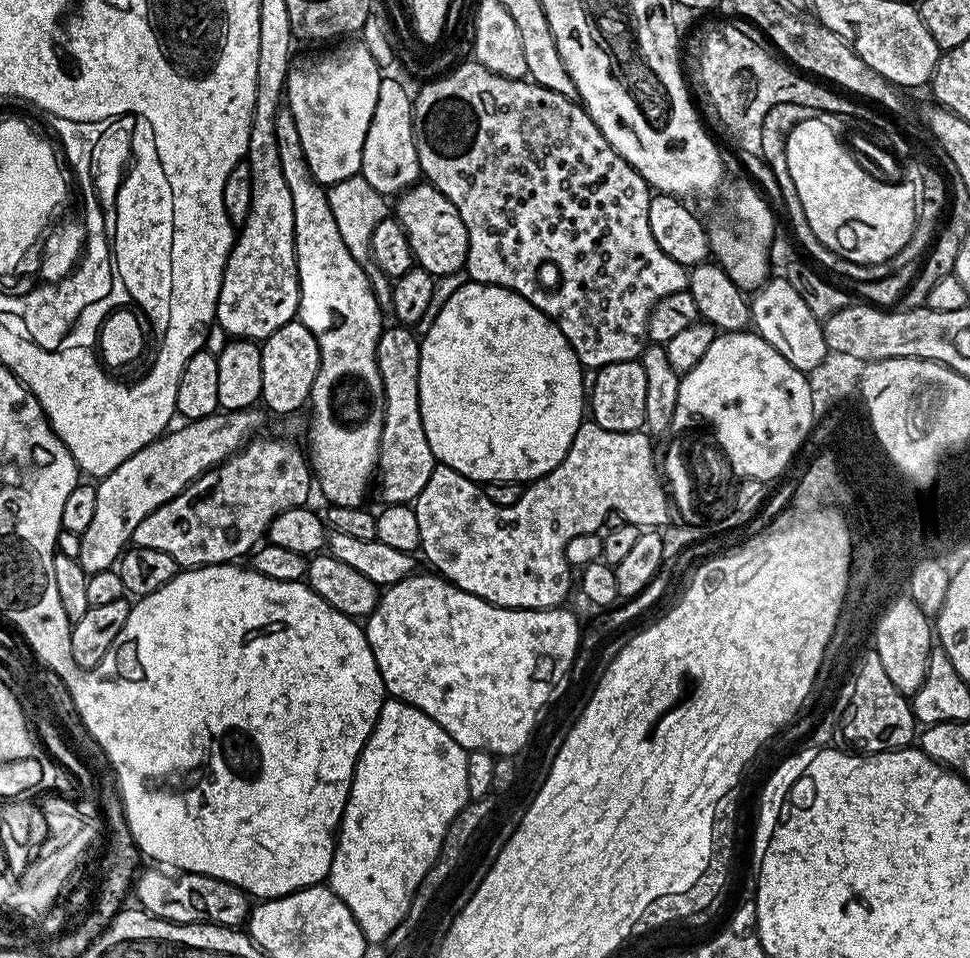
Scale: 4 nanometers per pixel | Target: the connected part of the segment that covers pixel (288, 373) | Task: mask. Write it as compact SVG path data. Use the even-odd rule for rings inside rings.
M294 319L286 326L274 330L267 340L263 341L260 357L262 358L262 404L272 412L296 412L309 403L314 386L314 378L318 378L320 355L318 342L310 330Z

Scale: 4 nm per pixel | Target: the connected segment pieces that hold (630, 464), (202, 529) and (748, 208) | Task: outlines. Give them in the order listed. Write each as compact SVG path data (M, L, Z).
M591 418L585 419L583 424L578 426L574 434L574 442L570 442L570 450L562 458L554 470L550 470L545 476L538 480L533 480L525 487L524 493L514 502L514 506L498 506L490 502L487 491L477 481L466 478L458 474L458 470L450 470L443 466L438 466L430 474L430 482L422 489L422 494L414 502L416 513L418 514L418 530L422 533L420 539L420 552L425 556L431 567L439 575L448 580L454 586L482 598L486 602L496 604L500 608L558 608L565 603L568 591L574 588L574 569L566 558L566 544L570 538L578 538L578 534L590 534L600 532L605 527L608 516L611 512L620 512L624 515L625 521L629 524L637 524L642 530L660 530L669 523L668 508L670 509L670 493L662 479L661 469L658 467L658 456L652 453L653 437L647 431L639 432L615 432L614 430L602 430L602 426L595 424Z
M264 435L249 440L230 459L199 476L182 494L142 518L132 544L170 554L181 569L231 564L247 557L265 539L270 522L282 510L305 507L308 495L314 492L309 457L288 440Z
M751 183L740 184L728 196L724 212L707 221L708 246L715 263L730 274L730 278L746 294L751 294L770 279L770 253L777 235L773 209Z

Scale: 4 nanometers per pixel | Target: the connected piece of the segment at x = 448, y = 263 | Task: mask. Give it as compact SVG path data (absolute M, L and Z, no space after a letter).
M417 182L395 197L394 218L404 227L406 238L410 242L410 250L415 263L424 268L430 275L457 275L468 262L468 235L466 226L454 210L454 202L446 198L432 184Z

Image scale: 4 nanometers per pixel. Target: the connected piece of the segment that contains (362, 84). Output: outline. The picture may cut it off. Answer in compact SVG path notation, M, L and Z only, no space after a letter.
M363 42L341 43L341 48L324 52L313 60L293 63L288 69L286 106L294 114L298 135L302 137L302 150L306 153L306 166L318 183L331 186L342 178L357 175L362 166L362 146L366 142L366 130L370 130L370 118L374 118L374 105L378 102L378 86L382 79L381 65L374 62L374 54L366 50Z

